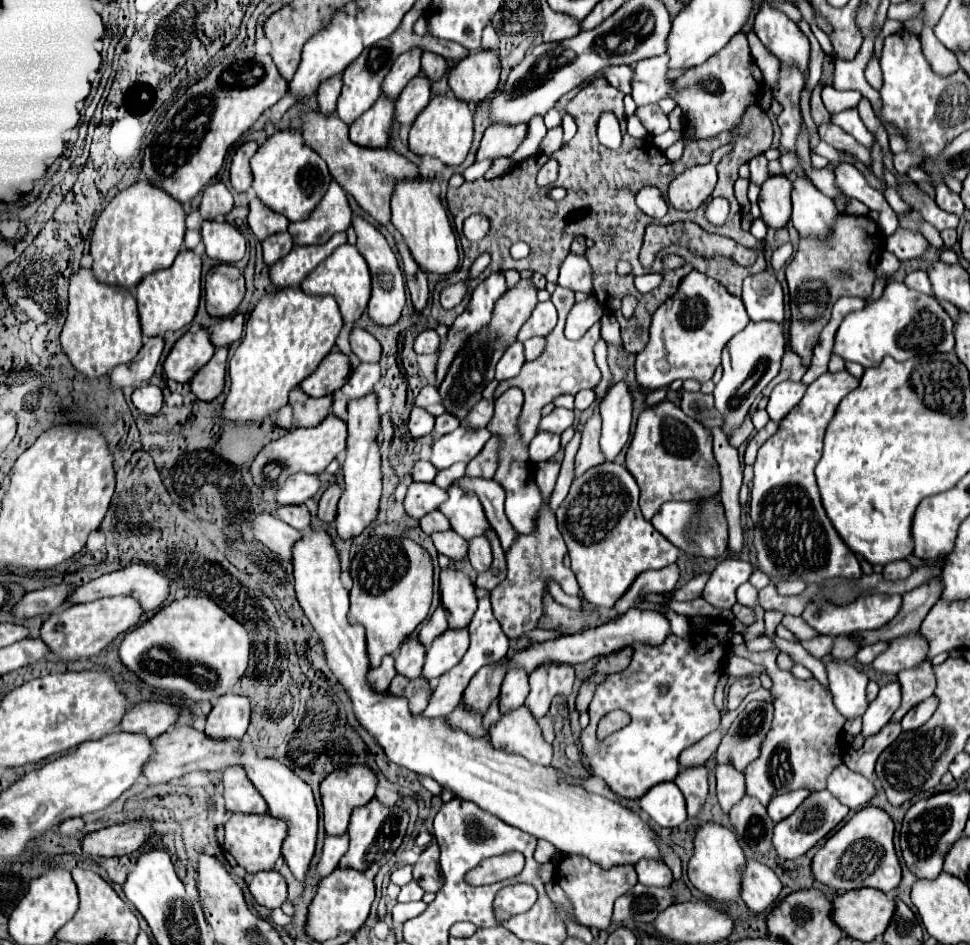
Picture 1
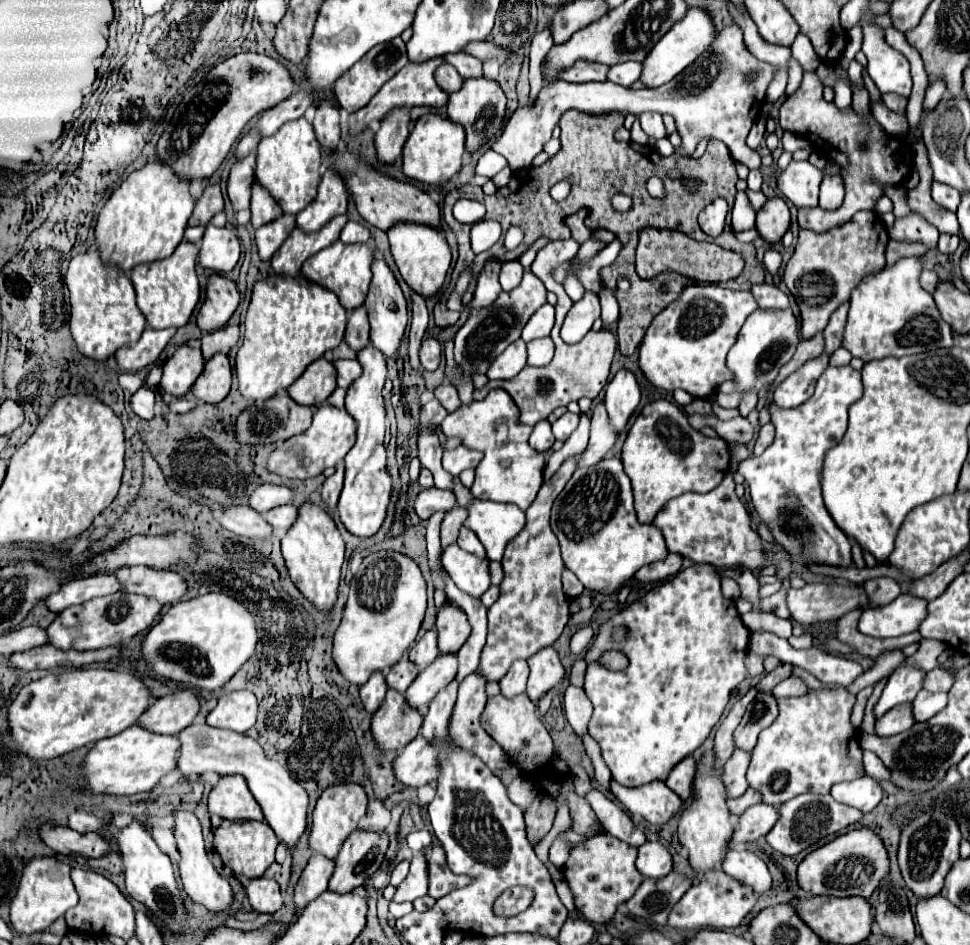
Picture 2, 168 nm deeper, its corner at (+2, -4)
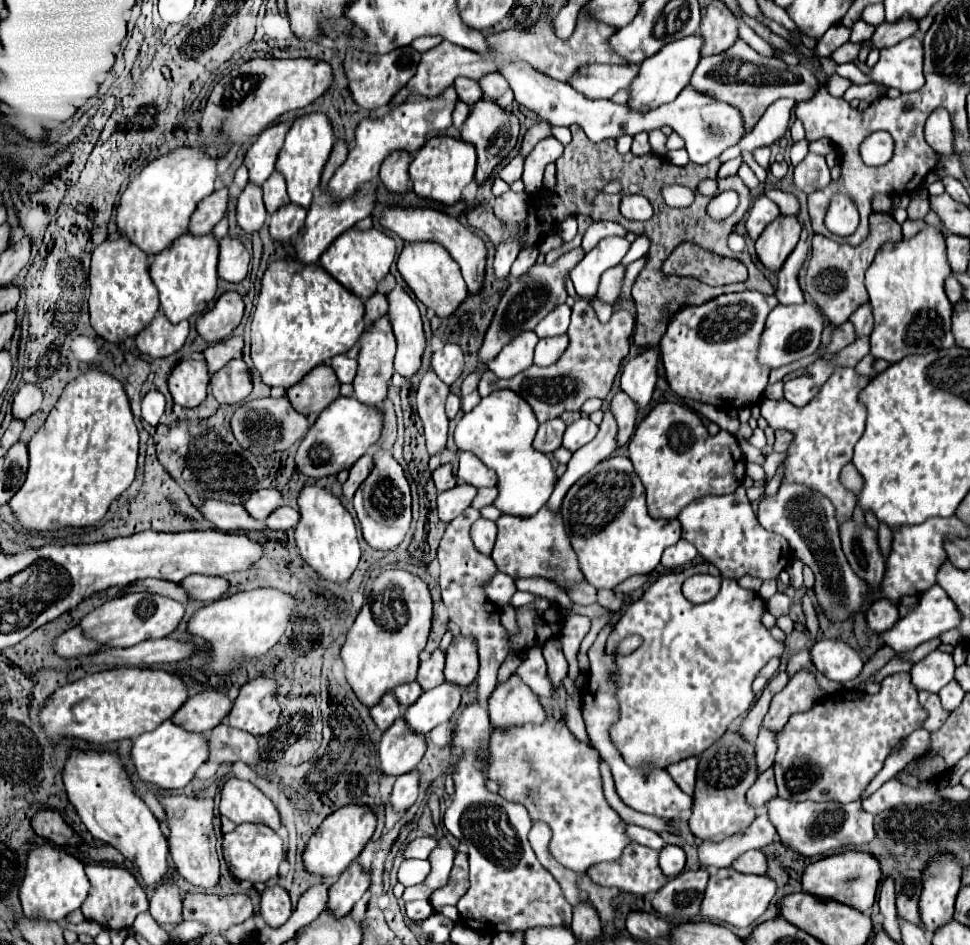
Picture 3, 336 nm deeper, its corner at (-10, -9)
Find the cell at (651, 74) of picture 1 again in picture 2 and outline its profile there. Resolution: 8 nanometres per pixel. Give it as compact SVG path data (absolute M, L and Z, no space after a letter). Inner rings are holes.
M623 62L623 64L611 66L607 80L627 88L627 86L635 84L641 78L641 72L643 72L643 64L639 64L639 62Z

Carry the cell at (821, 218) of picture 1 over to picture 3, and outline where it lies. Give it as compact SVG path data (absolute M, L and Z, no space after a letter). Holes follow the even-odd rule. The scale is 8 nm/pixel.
M807 153L807 157L795 167L795 187L805 191L807 195L827 187L829 183L831 183L831 175L823 155Z

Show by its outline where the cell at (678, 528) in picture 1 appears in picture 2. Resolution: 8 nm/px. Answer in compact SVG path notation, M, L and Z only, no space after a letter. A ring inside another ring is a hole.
M727 472L723 482L715 490L711 490L707 494L683 494L683 496L677 496L665 508L659 510L653 524L663 532L663 538L667 542L669 552L679 554L683 558L689 558L691 562L711 564L715 568L747 566L751 570L765 566L765 554L763 554L763 548L761 548L759 534L751 528L751 518L749 518L745 506L741 504L741 500L737 498L737 494L735 494L735 482L733 482L731 472Z

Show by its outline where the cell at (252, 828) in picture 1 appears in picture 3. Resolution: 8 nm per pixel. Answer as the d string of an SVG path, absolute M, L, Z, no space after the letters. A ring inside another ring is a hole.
M241 823L231 833L223 835L223 859L233 869L233 875L237 879L247 879L251 883L265 883L273 877L277 877L279 865L285 859L283 853L283 841L281 837L267 825L255 825L255 823Z

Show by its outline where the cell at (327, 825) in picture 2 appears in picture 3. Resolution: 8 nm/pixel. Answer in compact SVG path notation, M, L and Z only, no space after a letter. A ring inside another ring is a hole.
M359 805L341 807L339 811L331 813L307 841L303 851L305 869L325 879L339 877L359 857L363 847L369 843L373 831L375 831L375 815L371 809Z

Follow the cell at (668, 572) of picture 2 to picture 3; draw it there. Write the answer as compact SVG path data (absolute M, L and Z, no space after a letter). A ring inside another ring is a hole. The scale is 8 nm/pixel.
M679 541L677 545L673 545L671 549L667 549L663 553L663 559L661 559L661 565L665 569L679 569L683 567L685 563L693 561L697 557L697 549L689 543L689 541Z

